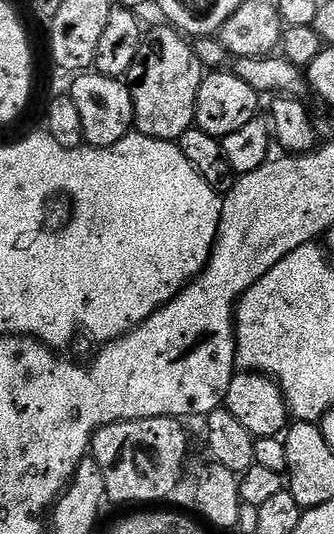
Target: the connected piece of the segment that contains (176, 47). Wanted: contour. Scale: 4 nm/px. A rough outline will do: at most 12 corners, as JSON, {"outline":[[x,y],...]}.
{"outline":[[171,25],[145,33],[126,81],[135,129],[193,129],[206,71]]}

